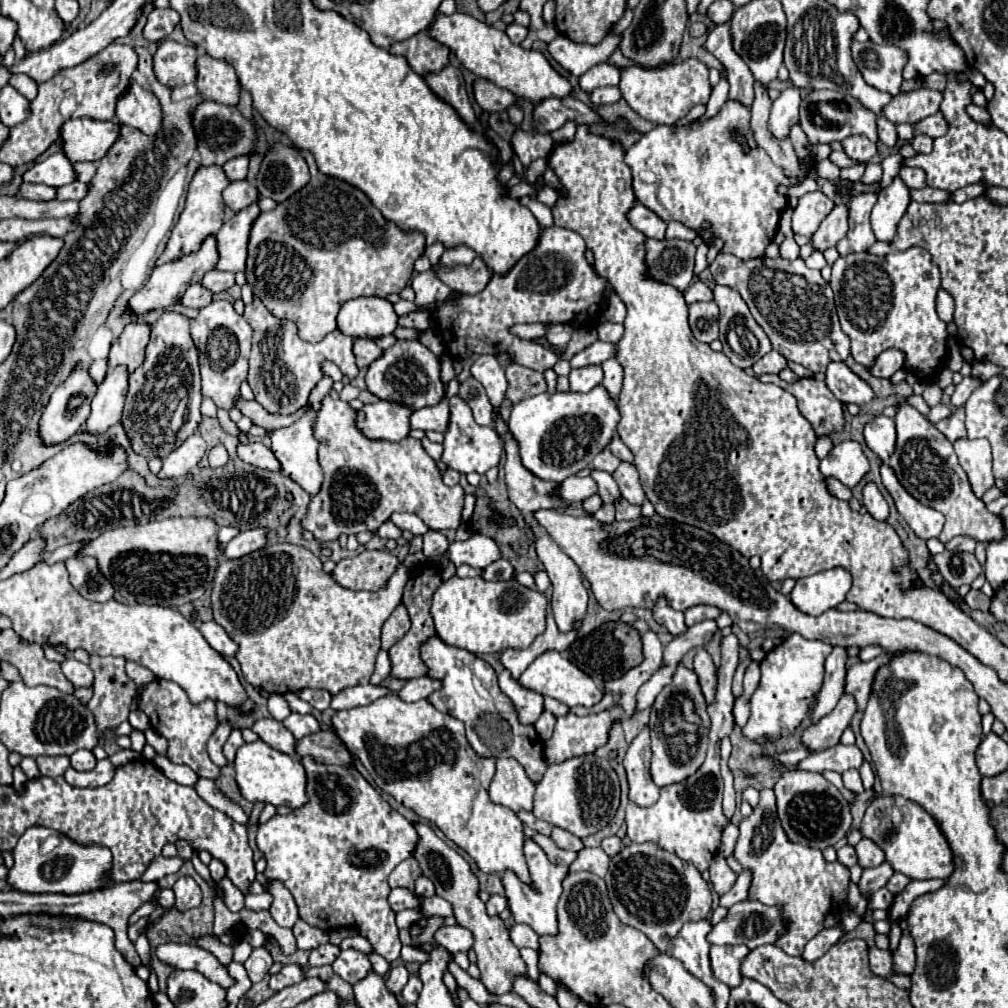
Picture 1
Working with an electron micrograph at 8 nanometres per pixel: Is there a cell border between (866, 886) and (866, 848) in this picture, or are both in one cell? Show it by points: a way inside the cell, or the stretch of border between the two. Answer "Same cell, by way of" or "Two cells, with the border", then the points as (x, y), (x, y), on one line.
Two cells, with the border (863, 869), (879, 866), (880, 864), (882, 864), (882, 862), (885, 861)

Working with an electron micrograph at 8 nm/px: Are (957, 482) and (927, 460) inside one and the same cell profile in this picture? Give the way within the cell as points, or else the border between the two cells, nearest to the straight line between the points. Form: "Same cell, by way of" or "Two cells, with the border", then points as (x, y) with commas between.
Same cell, by way of (954, 478), (925, 465)

